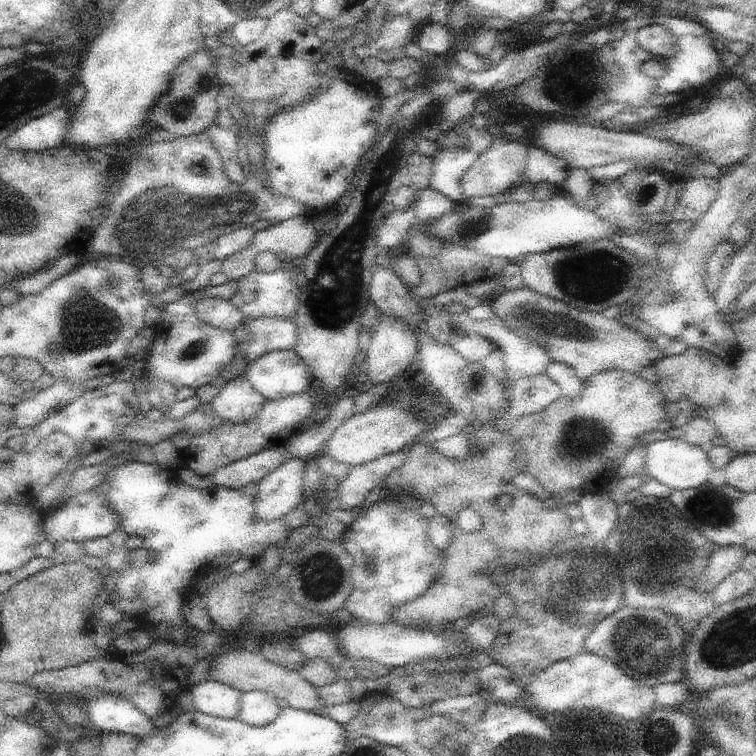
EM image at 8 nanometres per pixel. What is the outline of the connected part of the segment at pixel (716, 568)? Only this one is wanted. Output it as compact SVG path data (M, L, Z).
M740 546L718 547L710 558L710 566L704 570L704 574L698 580L694 580L694 584L696 584L694 588L713 591L721 580L742 569L742 563L750 552L752 550L740 548Z

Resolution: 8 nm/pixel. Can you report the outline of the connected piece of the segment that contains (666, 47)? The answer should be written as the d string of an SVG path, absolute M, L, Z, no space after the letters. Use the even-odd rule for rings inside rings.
M652 24L642 27L638 31L640 46L661 59L676 56L676 36L665 25Z

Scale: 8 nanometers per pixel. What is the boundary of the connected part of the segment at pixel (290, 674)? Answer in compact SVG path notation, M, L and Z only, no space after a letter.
M239 647L236 650L218 654L210 666L210 679L237 688L243 693L250 690L264 691L273 694L276 698L284 699L292 708L326 714L327 709L324 709L324 702L318 692L319 688L314 688L301 673L266 660L264 656L260 656L260 653L248 651L246 648Z

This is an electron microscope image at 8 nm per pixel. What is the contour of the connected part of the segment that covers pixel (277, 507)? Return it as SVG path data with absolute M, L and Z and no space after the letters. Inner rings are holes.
M290 456L260 482L254 503L256 518L262 522L285 518L302 502L307 464L304 458Z

